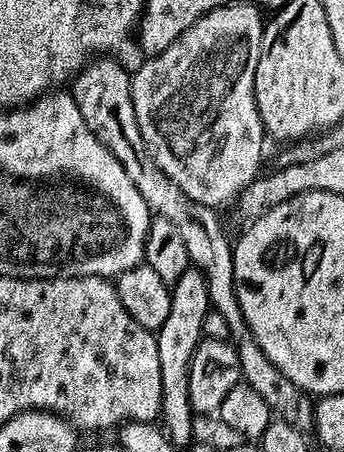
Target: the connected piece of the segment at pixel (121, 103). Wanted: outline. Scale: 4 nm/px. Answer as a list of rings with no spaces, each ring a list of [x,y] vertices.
[[[108,55],[98,56],[90,60],[85,68],[73,78],[71,92],[75,103],[79,107],[79,115],[83,115],[83,123],[107,147],[107,151],[117,160],[119,167],[127,173],[127,179],[135,185],[135,191],[143,195],[150,210],[156,216],[167,219],[175,231],[183,238],[187,246],[192,268],[197,269],[206,279],[206,287],[209,292],[209,304],[211,309],[223,315],[229,328],[229,336],[232,344],[237,346],[239,355],[239,367],[241,368],[240,380],[251,386],[255,392],[267,403],[267,407],[280,420],[291,423],[291,427],[304,429],[313,428],[314,398],[300,389],[267,355],[263,355],[263,347],[251,335],[247,327],[247,319],[243,319],[243,307],[239,307],[239,295],[235,287],[235,263],[233,262],[233,245],[231,237],[225,234],[221,221],[217,218],[218,210],[211,205],[195,203],[163,171],[154,163],[153,156],[147,151],[143,143],[143,135],[139,131],[139,123],[135,119],[135,107],[133,106],[133,87],[131,75],[114,58]]]

